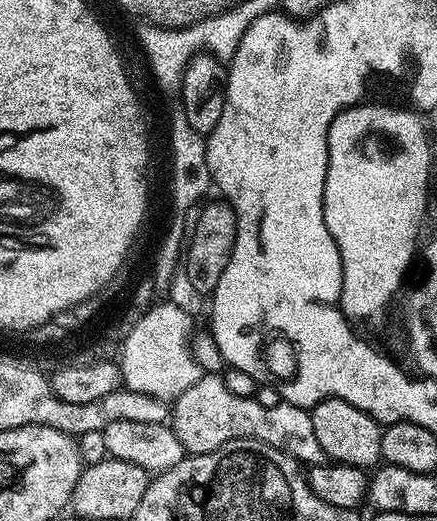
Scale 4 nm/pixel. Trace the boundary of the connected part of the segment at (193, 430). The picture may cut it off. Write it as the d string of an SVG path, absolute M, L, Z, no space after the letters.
M204 374L198 382L176 398L170 410L170 426L182 442L185 453L204 455L217 451L235 440L257 440L278 448L301 465L325 463L326 457L318 437L314 434L314 422L309 409L281 403L265 407L251 395L239 396L231 392L216 374Z

